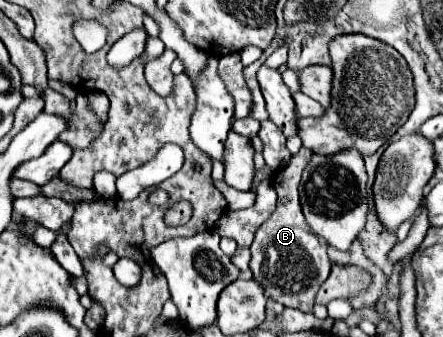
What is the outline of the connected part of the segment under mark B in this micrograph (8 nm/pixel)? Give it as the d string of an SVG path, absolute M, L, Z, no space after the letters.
M301 147L297 155L291 157L291 161L275 171L273 175L273 187L279 195L277 207L271 213L271 217L257 229L255 241L251 245L251 271L253 279L269 291L271 299L285 307L295 307L301 311L311 311L313 309L313 299L321 287L321 283L329 277L331 273L331 261L327 255L327 243L311 231L307 225L301 205L299 205L299 193L297 185L301 179L301 173L305 165L309 163L313 151L307 147Z

